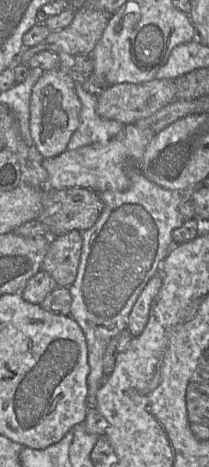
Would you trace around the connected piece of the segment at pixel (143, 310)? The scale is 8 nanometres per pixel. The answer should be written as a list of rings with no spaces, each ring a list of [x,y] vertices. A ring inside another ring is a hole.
[[[159,271],[146,284],[133,305],[127,329],[133,337],[140,335],[149,319],[150,306],[162,286],[162,273]]]

